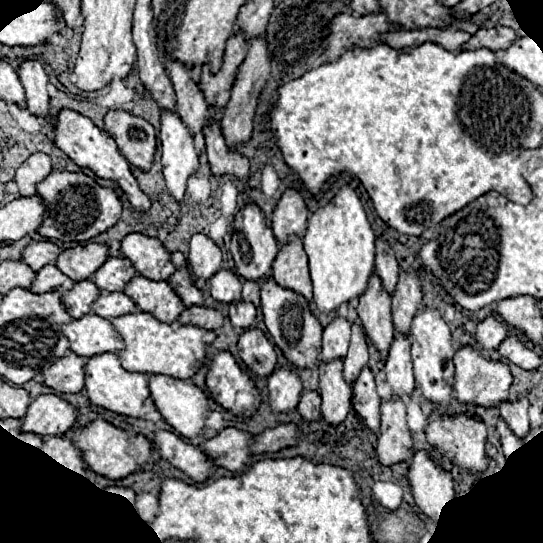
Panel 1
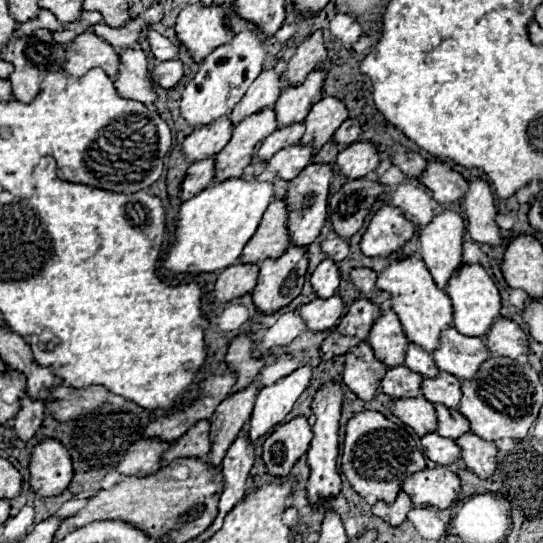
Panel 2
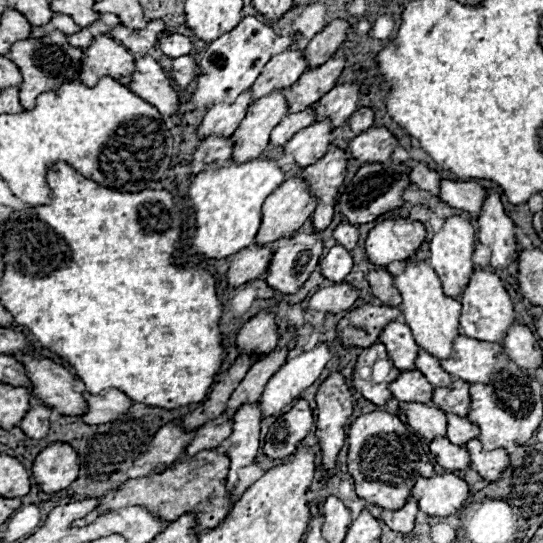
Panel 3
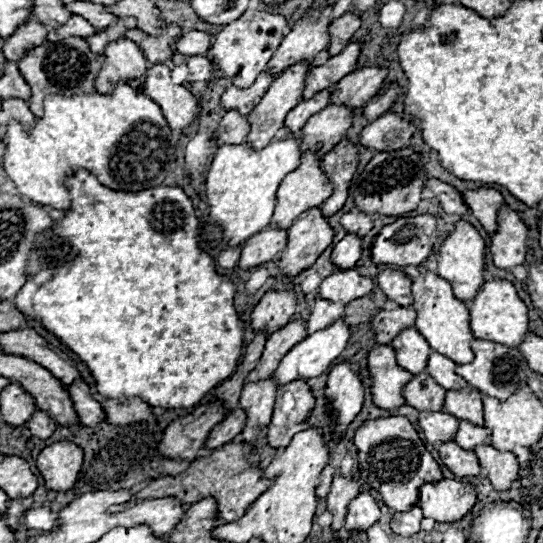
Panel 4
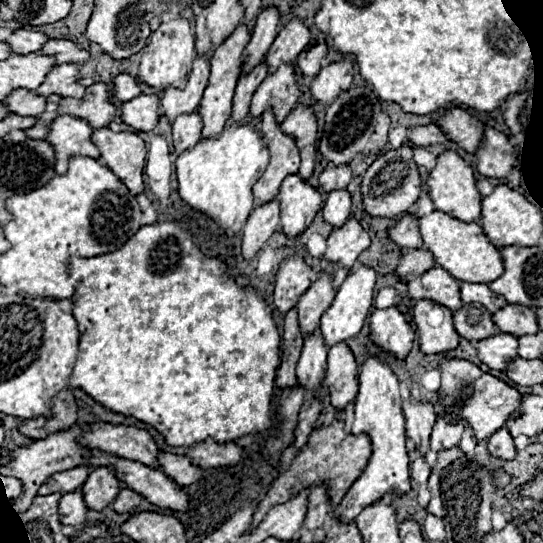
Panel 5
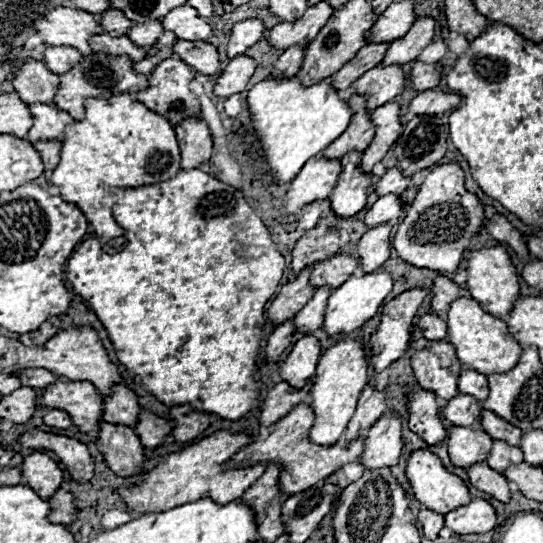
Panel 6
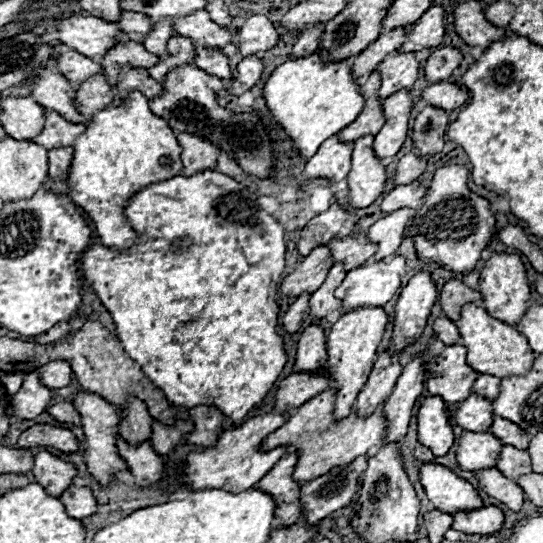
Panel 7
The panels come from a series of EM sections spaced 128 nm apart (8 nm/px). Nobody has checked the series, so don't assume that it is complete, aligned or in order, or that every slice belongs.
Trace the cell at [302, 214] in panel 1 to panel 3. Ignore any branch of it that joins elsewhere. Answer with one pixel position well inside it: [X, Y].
[249, 265]

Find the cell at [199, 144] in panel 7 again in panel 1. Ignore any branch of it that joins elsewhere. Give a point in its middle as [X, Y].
[519, 313]

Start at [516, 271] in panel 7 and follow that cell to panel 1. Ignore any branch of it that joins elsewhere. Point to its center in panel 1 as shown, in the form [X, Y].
[183, 407]

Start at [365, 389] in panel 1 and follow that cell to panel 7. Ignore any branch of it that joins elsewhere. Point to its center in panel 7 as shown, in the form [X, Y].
[414, 3]

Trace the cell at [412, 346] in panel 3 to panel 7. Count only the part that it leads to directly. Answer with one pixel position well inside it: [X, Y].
[449, 378]

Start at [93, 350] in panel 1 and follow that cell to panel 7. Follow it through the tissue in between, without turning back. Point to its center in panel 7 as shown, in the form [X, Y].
[539, 403]

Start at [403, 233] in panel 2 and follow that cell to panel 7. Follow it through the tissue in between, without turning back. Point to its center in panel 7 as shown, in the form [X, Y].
[454, 228]

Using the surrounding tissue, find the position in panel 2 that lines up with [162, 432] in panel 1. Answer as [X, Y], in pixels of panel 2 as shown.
[461, 228]

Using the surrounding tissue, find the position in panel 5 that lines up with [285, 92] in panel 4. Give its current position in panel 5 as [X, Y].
[213, 101]

